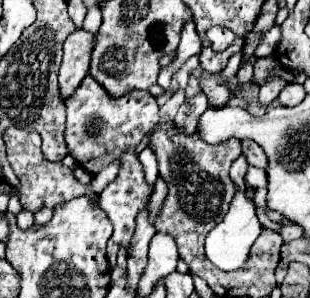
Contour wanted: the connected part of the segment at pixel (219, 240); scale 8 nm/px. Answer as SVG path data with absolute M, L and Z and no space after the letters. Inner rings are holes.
M240 156L232 164L230 178L236 184L236 196L234 196L234 200L230 204L230 210L224 216L224 220L218 226L214 226L210 230L210 234L208 234L208 238L206 238L206 256L220 270L238 270L238 268L242 268L248 259L248 252L250 252L252 244L256 242L256 238L262 232L262 226L258 222L258 218L256 218L256 212L254 212L256 206L254 206L254 202L244 192L244 188L246 188L246 184L244 184L246 168L248 168L248 162L246 162L244 156Z

